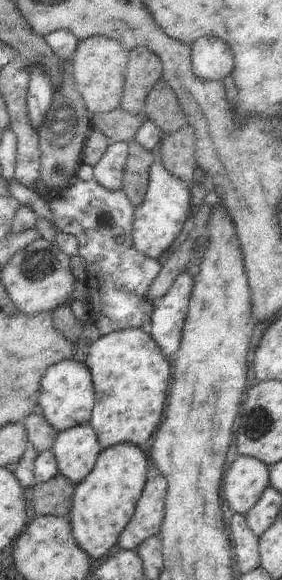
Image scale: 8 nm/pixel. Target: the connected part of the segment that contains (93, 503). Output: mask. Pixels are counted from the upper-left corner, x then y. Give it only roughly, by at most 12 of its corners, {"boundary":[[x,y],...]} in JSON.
{"boundary":[[146,448],[101,451],[72,533],[92,561],[118,543],[149,478]]}

